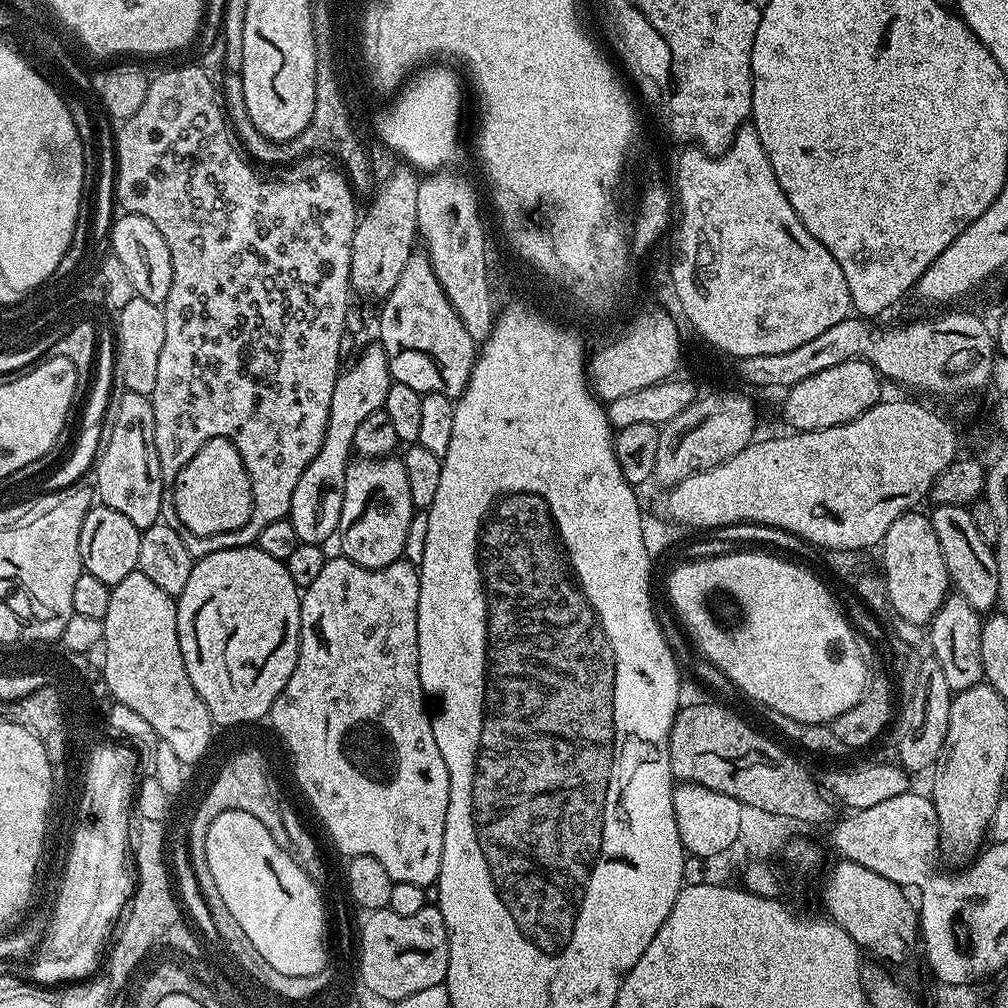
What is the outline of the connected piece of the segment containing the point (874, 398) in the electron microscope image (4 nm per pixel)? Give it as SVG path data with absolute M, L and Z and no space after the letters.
M847 360L830 370L818 370L810 378L787 389L784 400L784 416L788 419L789 429L797 432L817 432L830 426L838 426L858 418L870 406L880 403L882 377L876 367L865 360Z

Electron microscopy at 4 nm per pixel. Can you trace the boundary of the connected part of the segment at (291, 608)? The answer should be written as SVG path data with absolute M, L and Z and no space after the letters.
M255 546L247 548L223 548L217 552L206 554L201 560L193 563L190 578L186 581L186 590L175 597L176 625L178 626L178 646L182 650L182 662L186 666L186 674L190 674L190 682L194 682L194 690L198 690L198 698L206 702L206 710L210 714L213 725L224 728L242 726L245 720L254 716L267 714L270 706L282 694L286 682L294 674L294 666L298 662L298 646L300 645L300 598L302 592L297 588L294 578L290 578L287 563L270 558L270 554L262 554Z

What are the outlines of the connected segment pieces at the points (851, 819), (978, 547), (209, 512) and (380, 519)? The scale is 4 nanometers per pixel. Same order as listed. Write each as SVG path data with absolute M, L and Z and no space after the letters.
M915 790L903 792L897 797L888 798L878 802L877 806L857 809L848 814L848 817L832 825L830 840L838 852L839 857L845 860L858 862L860 866L872 870L876 874L882 874L882 878L890 878L890 882L899 884L905 890L916 890L916 880L924 880L928 872L935 872L939 859L940 827L938 826L938 814L934 810L933 802L929 795L918 794Z
M936 506L931 509L930 519L934 526L934 534L938 534L938 546L942 546L942 558L946 562L946 570L951 587L974 610L988 614L999 605L998 598L998 562L993 545L978 534L978 526L974 526L974 518L968 508L958 506Z
M221 436L208 439L199 448L194 458L179 471L175 478L175 486L170 490L174 494L174 506L181 527L199 536L213 536L214 534L233 532L240 529L252 516L253 492L248 471L234 444Z
M392 454L379 458L356 458L344 473L346 486L338 529L339 555L363 568L390 566L404 555L406 530L410 530L414 511L403 459Z

